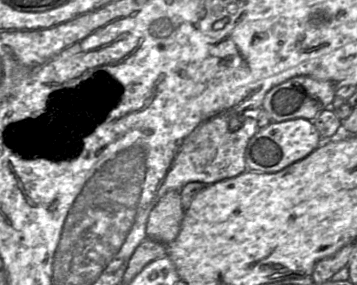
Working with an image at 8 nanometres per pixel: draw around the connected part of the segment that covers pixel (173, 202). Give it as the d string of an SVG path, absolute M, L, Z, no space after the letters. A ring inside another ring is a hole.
M168 191L149 214L146 237L169 245L178 236L184 212L179 191Z

